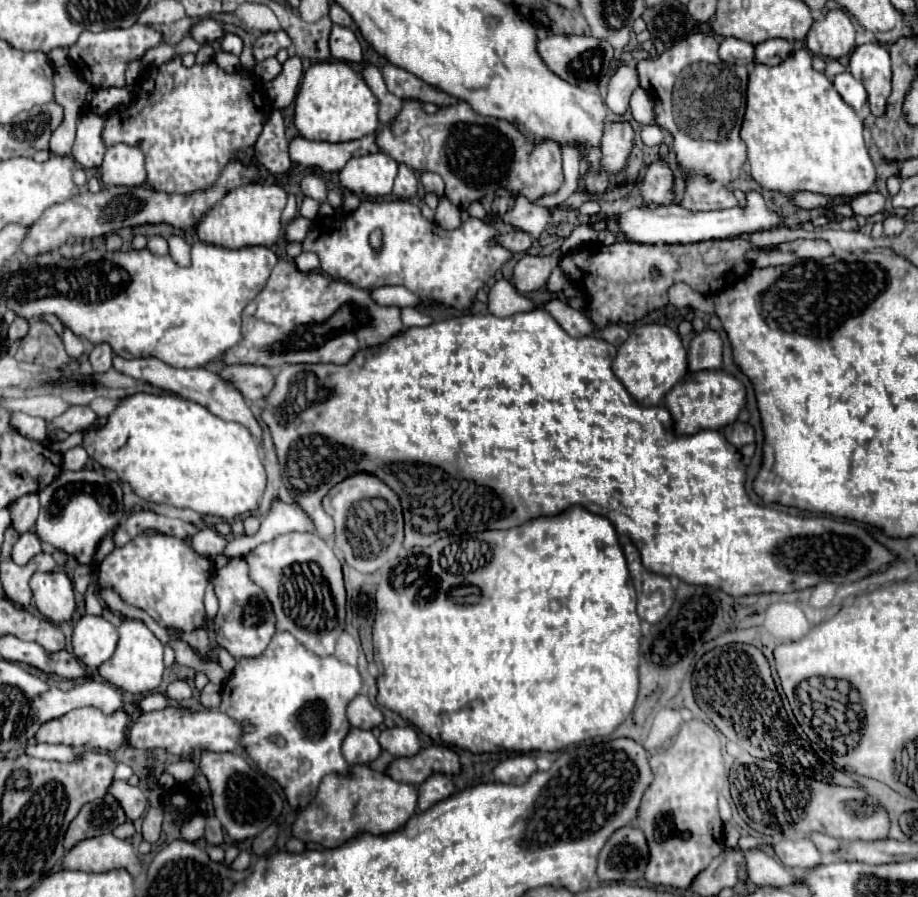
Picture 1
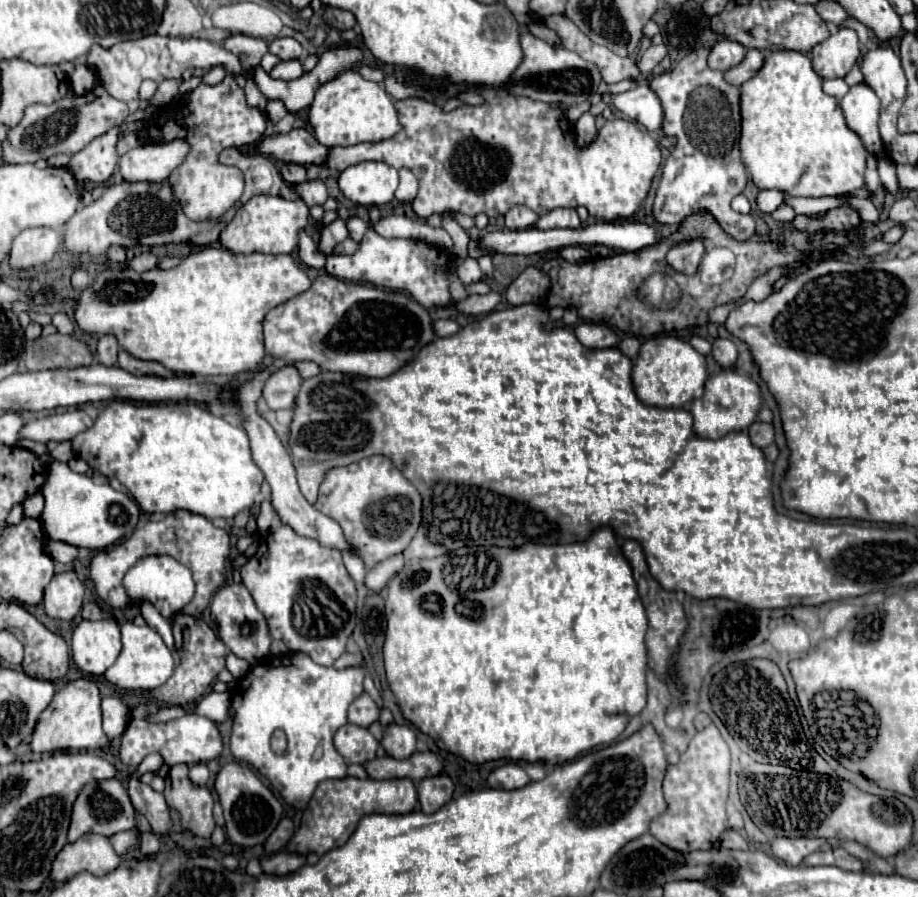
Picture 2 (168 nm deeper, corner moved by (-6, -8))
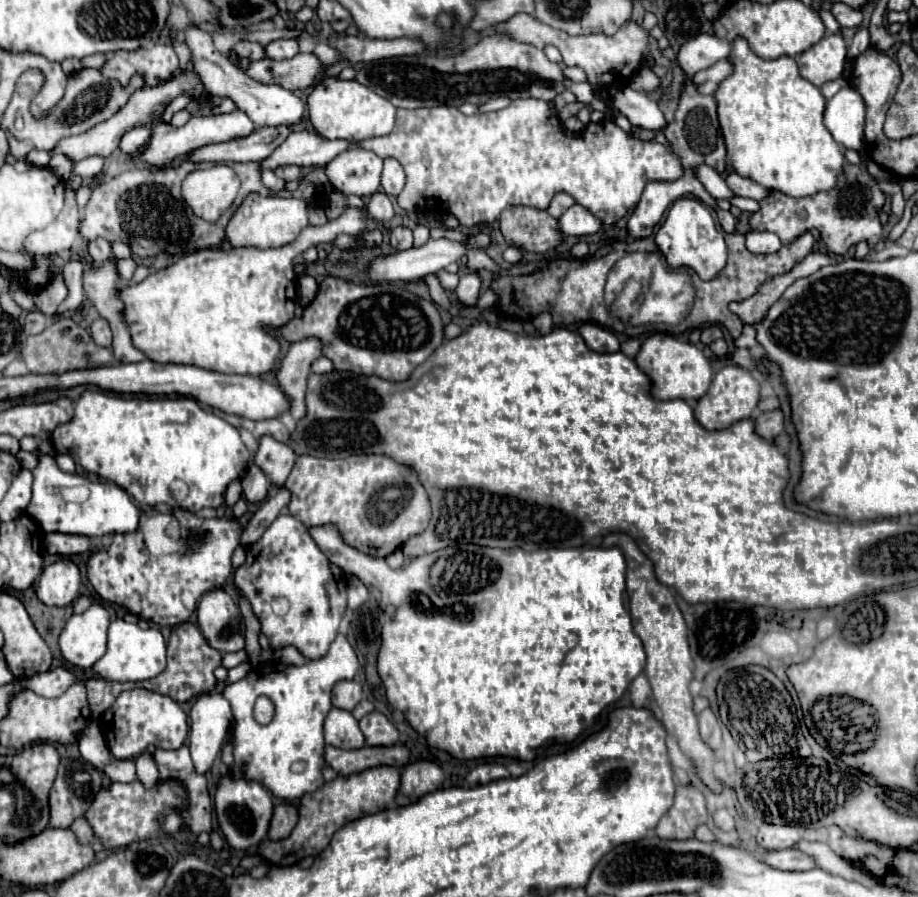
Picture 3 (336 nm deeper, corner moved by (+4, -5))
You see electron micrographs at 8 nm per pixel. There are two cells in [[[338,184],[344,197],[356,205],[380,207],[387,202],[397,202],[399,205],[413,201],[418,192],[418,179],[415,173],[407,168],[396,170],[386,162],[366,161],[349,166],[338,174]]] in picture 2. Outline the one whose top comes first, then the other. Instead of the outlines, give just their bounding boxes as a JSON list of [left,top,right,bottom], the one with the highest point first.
[[338,162,398,208],[394,168,418,205]]

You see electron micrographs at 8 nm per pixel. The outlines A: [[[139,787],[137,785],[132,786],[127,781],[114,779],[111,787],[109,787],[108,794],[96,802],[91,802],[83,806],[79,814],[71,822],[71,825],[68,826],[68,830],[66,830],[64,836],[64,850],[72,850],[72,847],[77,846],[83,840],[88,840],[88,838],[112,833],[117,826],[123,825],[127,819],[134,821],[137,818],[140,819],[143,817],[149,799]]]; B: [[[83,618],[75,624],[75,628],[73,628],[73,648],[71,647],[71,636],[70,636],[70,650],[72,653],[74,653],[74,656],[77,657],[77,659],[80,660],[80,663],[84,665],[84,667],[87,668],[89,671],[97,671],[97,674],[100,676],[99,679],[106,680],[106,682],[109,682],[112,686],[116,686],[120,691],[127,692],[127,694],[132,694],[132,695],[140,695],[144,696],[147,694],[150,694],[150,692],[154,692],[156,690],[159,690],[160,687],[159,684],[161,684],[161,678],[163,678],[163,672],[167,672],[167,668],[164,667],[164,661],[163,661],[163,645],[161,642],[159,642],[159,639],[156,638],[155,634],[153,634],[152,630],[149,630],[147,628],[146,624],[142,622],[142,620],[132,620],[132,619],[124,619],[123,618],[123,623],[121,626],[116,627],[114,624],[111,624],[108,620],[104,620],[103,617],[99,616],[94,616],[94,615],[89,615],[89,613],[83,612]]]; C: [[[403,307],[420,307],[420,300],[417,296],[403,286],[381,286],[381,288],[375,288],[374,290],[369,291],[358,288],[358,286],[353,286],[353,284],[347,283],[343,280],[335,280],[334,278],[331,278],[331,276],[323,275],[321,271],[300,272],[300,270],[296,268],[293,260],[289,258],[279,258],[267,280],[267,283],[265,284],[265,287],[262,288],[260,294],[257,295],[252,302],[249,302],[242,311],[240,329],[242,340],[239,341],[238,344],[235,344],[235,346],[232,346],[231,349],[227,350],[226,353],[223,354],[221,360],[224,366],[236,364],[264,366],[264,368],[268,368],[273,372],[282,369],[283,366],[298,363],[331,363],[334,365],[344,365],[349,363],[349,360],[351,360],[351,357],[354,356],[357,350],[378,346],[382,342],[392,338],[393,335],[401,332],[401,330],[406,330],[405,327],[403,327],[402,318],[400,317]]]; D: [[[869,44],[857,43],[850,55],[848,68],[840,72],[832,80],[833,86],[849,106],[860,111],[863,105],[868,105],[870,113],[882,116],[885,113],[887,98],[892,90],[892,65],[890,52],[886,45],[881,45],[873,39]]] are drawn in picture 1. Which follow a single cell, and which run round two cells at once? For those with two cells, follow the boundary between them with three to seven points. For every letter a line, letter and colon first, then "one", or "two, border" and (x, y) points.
A: two, border (108, 793), (122, 808), (127, 818)
B: two, border (118, 627), (118, 640), (114, 651), (97, 670)
C: two, border (370, 291), (369, 295), (376, 302), (382, 305), (395, 305), (401, 309)
D: two, border (847, 69), (864, 87), (867, 94), (867, 103)

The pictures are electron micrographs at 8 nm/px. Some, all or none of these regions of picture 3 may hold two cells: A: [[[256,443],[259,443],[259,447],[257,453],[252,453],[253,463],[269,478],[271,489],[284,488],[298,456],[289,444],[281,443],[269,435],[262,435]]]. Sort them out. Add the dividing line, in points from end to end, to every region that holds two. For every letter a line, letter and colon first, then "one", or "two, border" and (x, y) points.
A: one

